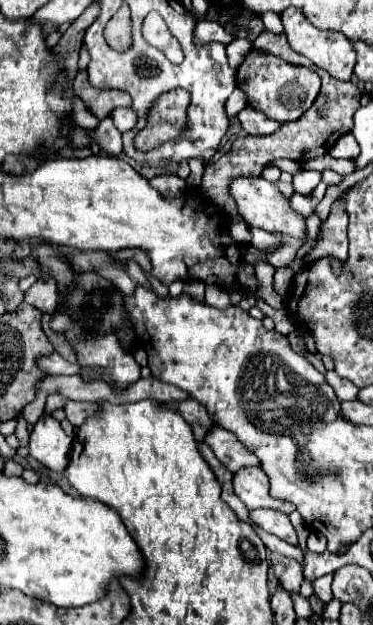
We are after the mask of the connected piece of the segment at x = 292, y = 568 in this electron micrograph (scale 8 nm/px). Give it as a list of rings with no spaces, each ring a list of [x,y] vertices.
[[[270,554],[270,564],[272,564],[272,570],[274,570],[276,578],[278,578],[278,586],[288,590],[288,592],[298,594],[300,584],[304,580],[300,564],[296,560],[292,560],[292,558],[282,556],[282,554]]]

